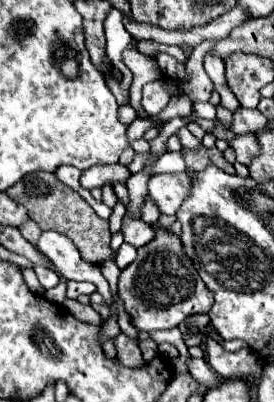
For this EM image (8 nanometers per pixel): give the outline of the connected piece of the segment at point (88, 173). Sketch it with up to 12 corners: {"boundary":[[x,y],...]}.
{"boundary":[[94,166],[80,176],[82,188],[124,182],[130,176],[126,166]]}

